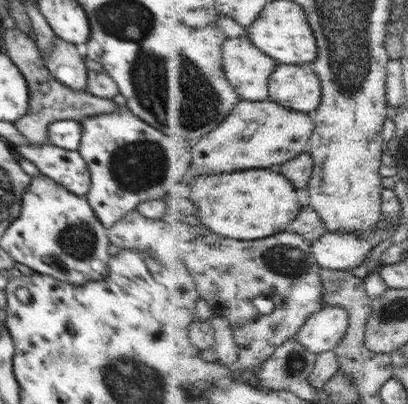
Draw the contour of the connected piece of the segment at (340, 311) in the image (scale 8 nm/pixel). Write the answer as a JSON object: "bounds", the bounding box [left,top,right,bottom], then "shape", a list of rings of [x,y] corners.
{"bounds":[298,302,351,355],"shape":[[[326,302],[319,313],[313,314],[298,332],[300,342],[316,355],[335,350],[351,328],[351,312],[342,305]]]}

